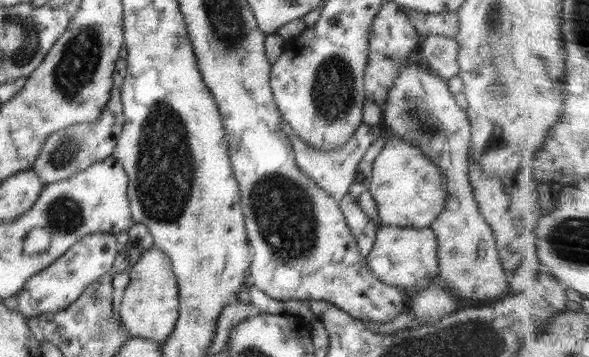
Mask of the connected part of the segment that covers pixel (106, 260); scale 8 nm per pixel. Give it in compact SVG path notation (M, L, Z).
M92 233L83 236L49 267L33 274L17 294L16 311L23 317L33 317L42 313L57 313L69 307L85 288L102 275L112 272L115 258L122 252L117 237L112 233Z

